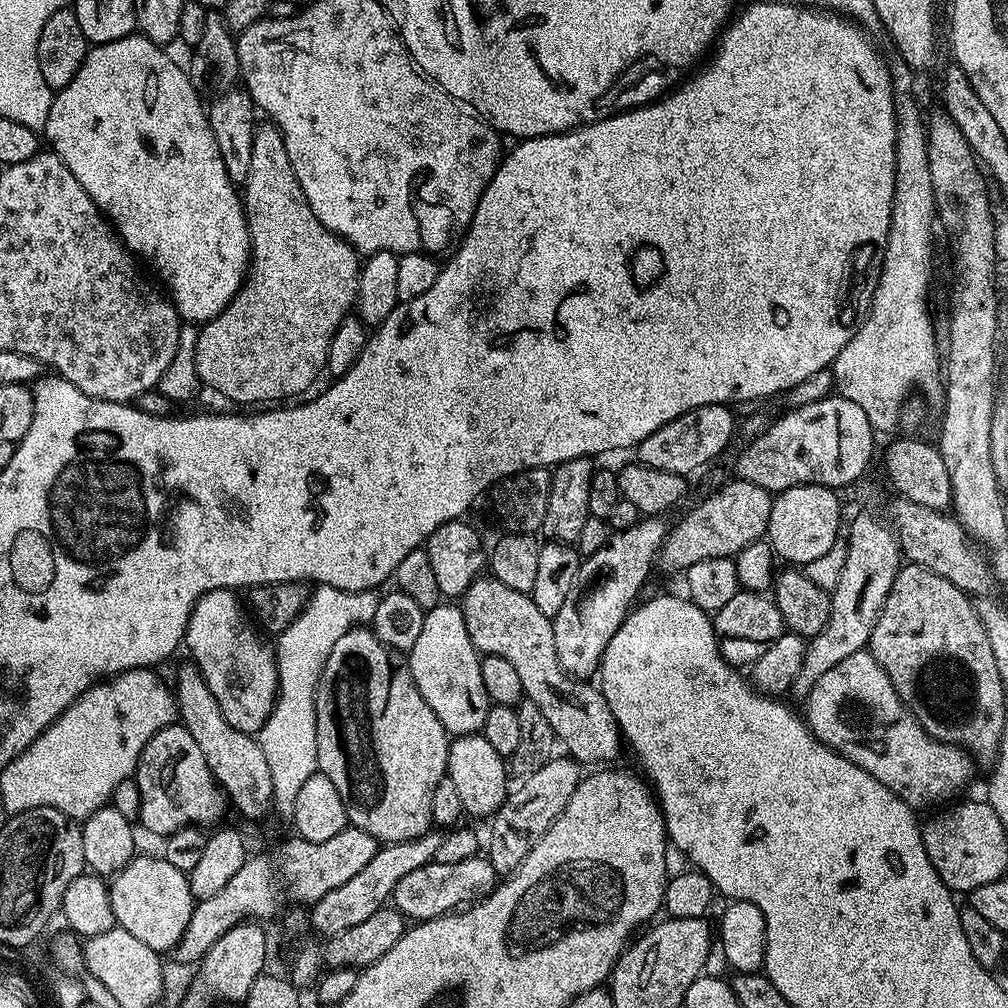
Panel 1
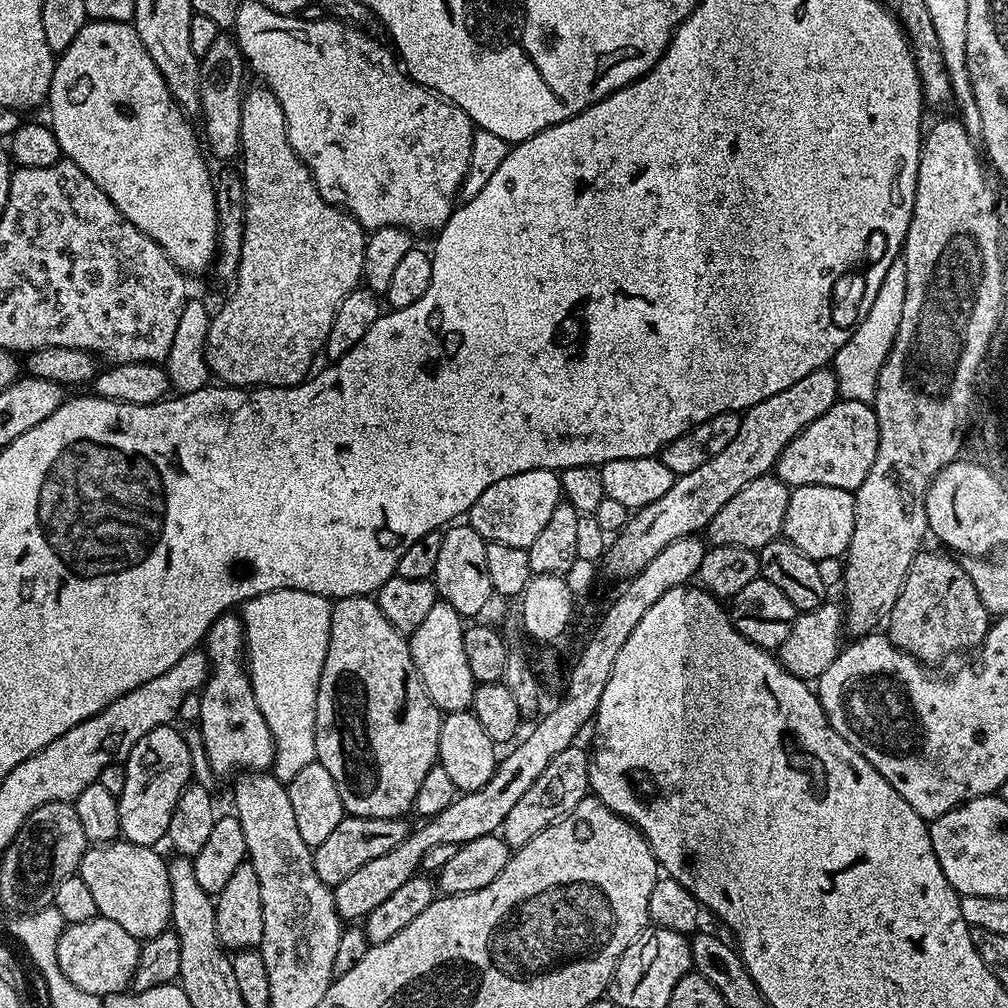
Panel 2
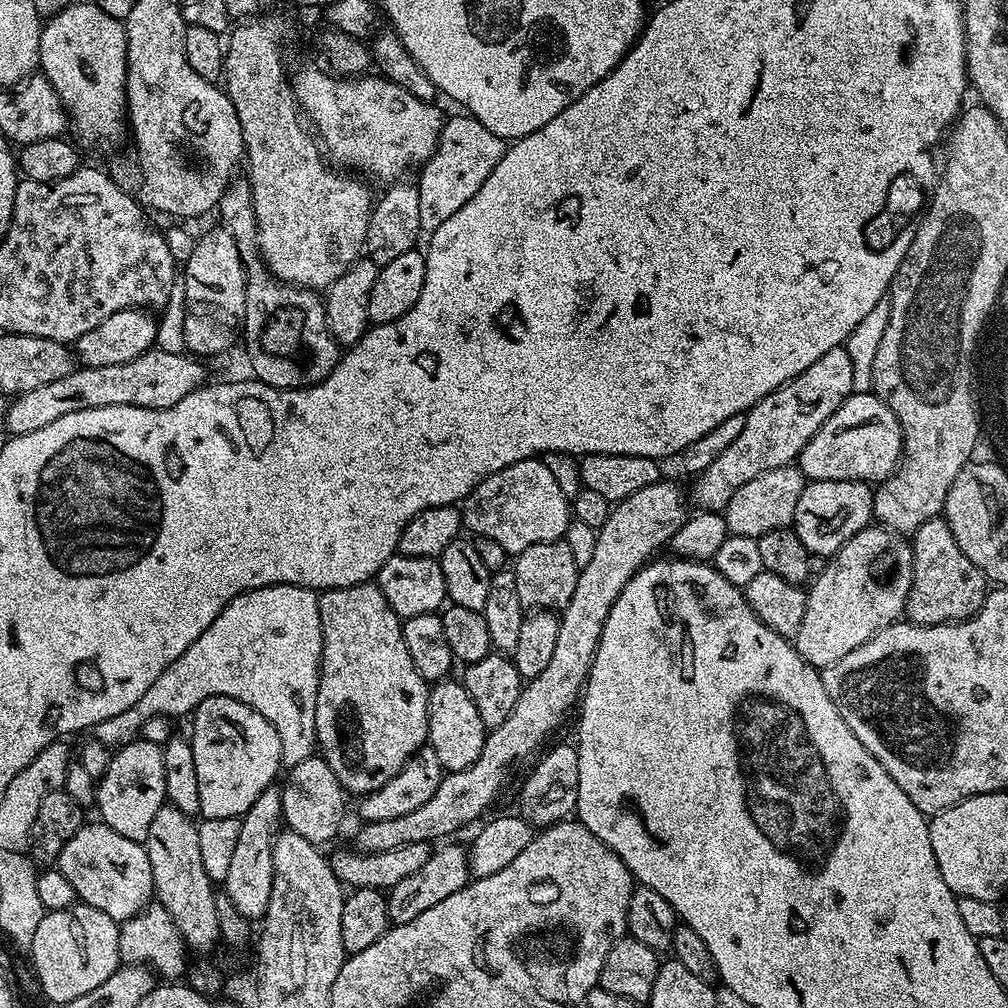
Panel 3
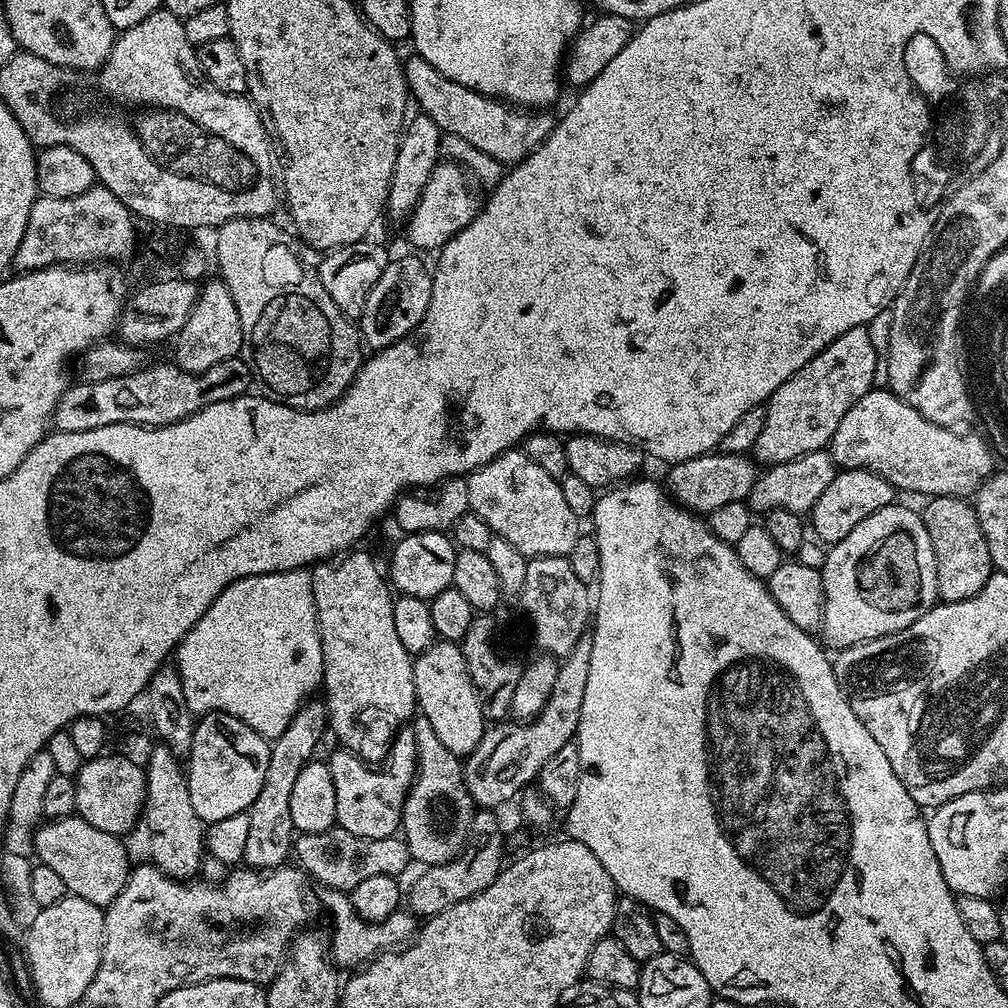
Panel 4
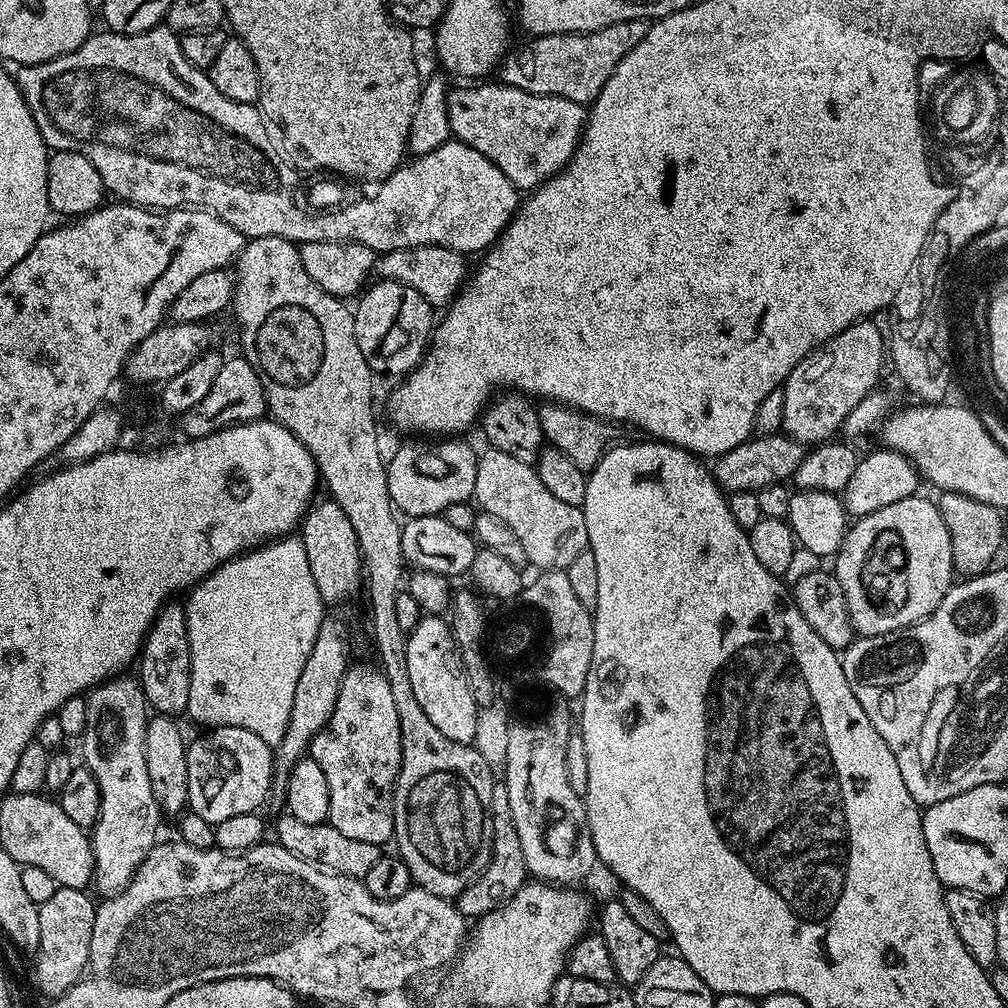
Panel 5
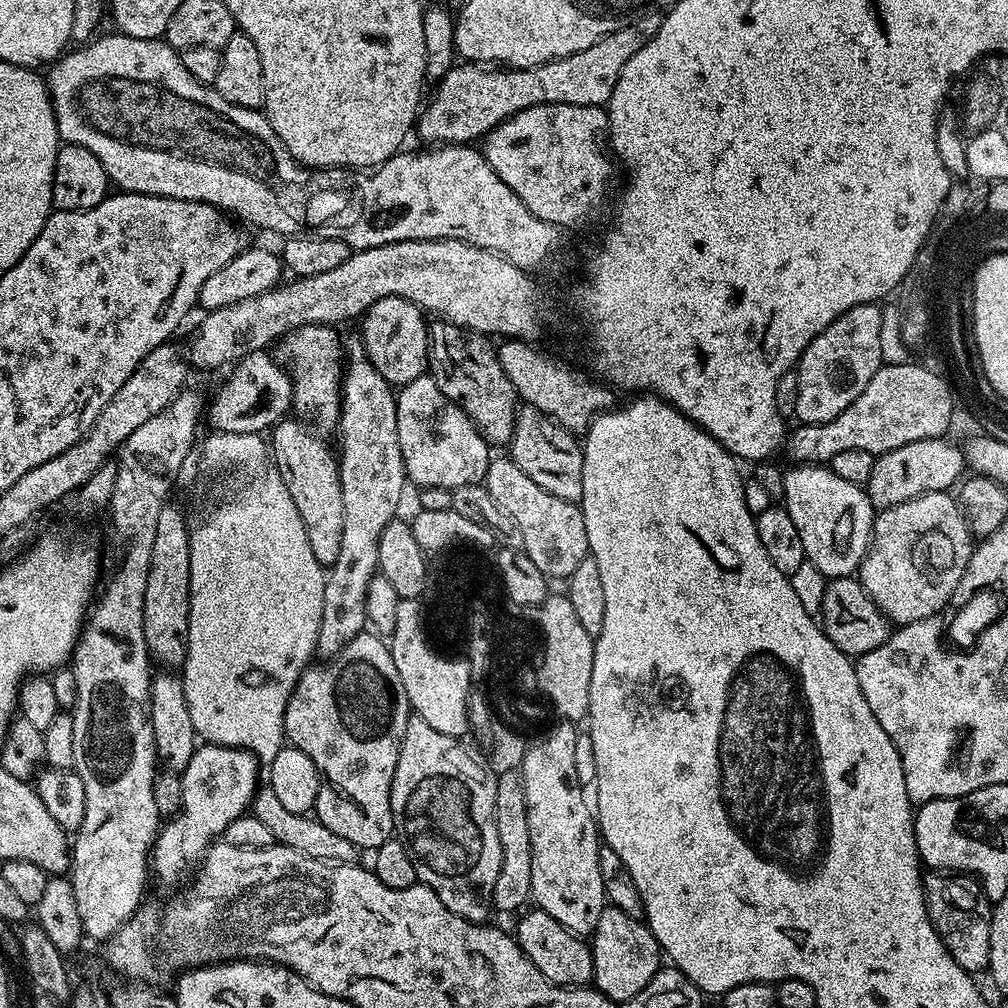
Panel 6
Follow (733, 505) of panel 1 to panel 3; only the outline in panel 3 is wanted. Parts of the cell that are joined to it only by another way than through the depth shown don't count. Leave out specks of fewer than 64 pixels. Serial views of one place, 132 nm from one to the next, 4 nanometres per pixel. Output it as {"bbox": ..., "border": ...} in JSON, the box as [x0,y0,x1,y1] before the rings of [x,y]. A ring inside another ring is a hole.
{"bbox":[723,466,805,537],"border":[[[796,466],[770,470],[766,474],[758,474],[758,478],[750,478],[746,486],[734,490],[734,498],[730,498],[723,510],[729,533],[733,536],[759,537],[768,531],[789,527],[794,518],[794,509],[798,506],[798,498],[802,498],[805,483],[804,475]]]}

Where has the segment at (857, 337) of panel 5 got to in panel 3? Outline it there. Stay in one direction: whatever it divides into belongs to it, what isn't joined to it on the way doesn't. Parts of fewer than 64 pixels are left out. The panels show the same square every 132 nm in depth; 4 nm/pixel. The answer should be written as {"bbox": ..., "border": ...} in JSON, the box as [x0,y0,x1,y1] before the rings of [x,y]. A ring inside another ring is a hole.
{"bbox":[690,347,854,512],"border":[[[847,347],[826,350],[818,362],[806,366],[790,382],[778,390],[766,394],[744,416],[744,429],[738,439],[722,453],[717,460],[710,462],[707,470],[699,473],[690,488],[690,500],[697,509],[705,512],[723,512],[734,498],[734,490],[746,486],[750,478],[766,474],[770,470],[789,467],[799,457],[800,452],[818,434],[818,430],[842,406],[847,396],[851,396],[854,382],[854,362],[850,362]]]}

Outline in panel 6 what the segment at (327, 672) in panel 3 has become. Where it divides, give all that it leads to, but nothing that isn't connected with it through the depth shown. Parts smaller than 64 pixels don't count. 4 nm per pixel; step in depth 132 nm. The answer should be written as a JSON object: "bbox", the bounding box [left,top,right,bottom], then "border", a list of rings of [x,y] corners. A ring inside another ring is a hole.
{"bbox":[270,418,342,566],"border":[[[285,418],[271,429],[270,451],[286,490],[290,490],[290,498],[294,498],[294,506],[298,506],[314,558],[318,558],[321,566],[331,566],[342,547],[342,482],[333,449],[331,452],[327,442],[319,438],[324,439],[305,421]]]}

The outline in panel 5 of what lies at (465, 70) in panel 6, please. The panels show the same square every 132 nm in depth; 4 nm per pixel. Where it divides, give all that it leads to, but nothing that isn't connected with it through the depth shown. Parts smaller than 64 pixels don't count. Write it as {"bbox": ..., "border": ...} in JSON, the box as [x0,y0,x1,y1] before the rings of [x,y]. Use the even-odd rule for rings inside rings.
{"bbox":[498,20,649,106],"border":[[[627,20],[614,22],[610,26],[602,26],[602,30],[593,32],[559,32],[537,36],[531,41],[532,52],[528,48],[522,49],[520,53],[512,50],[501,59],[498,65],[499,83],[509,84],[518,90],[526,90],[526,94],[570,98],[570,102],[578,102],[585,106],[591,105],[592,101],[598,98],[598,94],[602,94],[602,86],[610,82],[610,74],[614,74],[618,62],[622,62],[622,58],[626,58],[626,54],[630,54],[630,50],[634,50],[634,46],[642,42],[642,38],[646,38],[649,27],[647,20]]]}

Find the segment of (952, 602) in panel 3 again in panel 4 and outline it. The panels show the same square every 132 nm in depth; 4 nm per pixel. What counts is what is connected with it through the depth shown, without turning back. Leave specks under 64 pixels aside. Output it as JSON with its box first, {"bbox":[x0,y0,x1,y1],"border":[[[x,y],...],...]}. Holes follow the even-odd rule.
{"bbox":[922,496,994,604],"border":[[[934,496],[925,504],[928,505],[922,508],[922,515],[936,555],[937,597],[945,604],[974,598],[994,571],[975,507],[958,496]]]}

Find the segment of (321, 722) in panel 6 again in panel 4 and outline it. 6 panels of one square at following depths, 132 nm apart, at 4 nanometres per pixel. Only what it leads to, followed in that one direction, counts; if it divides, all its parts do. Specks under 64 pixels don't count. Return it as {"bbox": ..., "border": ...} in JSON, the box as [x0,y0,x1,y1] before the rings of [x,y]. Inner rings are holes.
{"bbox":[330,727,419,838],"border":[[[401,727],[400,731],[396,733],[395,740],[392,741],[392,750],[386,761],[386,767],[388,769],[385,772],[376,772],[380,770],[373,770],[369,765],[365,764],[364,761],[360,760],[356,755],[347,750],[339,750],[330,759],[330,767],[332,769],[332,777],[334,778],[334,798],[336,799],[336,824],[339,827],[350,830],[350,834],[355,836],[361,836],[362,838],[386,838],[387,836],[395,836],[401,831],[402,821],[404,819],[404,803],[408,797],[408,792],[412,789],[412,783],[416,780],[416,765],[419,758],[418,746],[416,745],[416,734],[411,727]]]}

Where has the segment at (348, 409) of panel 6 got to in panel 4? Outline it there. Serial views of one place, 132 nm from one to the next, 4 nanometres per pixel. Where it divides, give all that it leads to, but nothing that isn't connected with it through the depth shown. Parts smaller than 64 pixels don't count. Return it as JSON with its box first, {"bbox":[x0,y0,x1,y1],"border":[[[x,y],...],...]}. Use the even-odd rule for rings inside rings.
{"bbox":[243,699,328,870],"border":[[[309,699],[294,714],[290,726],[281,736],[271,741],[268,753],[270,762],[266,766],[266,778],[258,798],[254,798],[248,812],[250,818],[250,835],[246,841],[246,854],[243,863],[257,870],[278,868],[294,848],[294,818],[290,818],[290,794],[294,791],[294,781],[302,774],[302,766],[317,755],[316,747],[320,744],[320,735],[328,728],[328,705],[323,699]]]}

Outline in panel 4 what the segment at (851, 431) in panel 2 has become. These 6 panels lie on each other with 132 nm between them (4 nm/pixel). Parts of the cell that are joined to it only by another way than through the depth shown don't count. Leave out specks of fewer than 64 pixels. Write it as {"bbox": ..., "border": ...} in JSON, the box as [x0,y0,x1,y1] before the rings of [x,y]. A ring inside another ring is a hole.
{"bbox":[830,387,994,498],"border":[[[873,387],[862,398],[858,398],[858,402],[854,402],[850,410],[846,410],[842,422],[838,422],[838,430],[834,430],[830,445],[830,455],[837,469],[865,468],[886,478],[886,482],[890,482],[892,487],[901,493],[921,492],[924,498],[967,497],[975,493],[976,489],[992,475],[994,453],[988,440],[979,431],[960,432],[964,430],[944,428],[941,424],[930,422],[918,410],[898,399],[892,391],[881,388]]]}

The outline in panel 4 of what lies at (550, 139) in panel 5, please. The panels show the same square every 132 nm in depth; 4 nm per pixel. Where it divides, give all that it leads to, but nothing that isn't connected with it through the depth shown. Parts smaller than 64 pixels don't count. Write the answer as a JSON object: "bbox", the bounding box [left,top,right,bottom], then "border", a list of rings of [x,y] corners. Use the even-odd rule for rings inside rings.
{"bbox":[403,54,554,166],"border":[[[415,54],[409,56],[409,60],[407,57],[403,61],[403,66],[404,81],[408,83],[411,99],[414,101],[415,107],[416,104],[420,107],[417,109],[423,115],[429,116],[440,127],[441,133],[464,138],[466,142],[470,142],[478,150],[484,151],[503,166],[515,166],[519,164],[521,160],[524,160],[532,152],[535,152],[537,146],[551,134],[554,123],[554,116],[550,114],[551,111],[521,110],[519,107],[513,106],[503,100],[484,96],[481,92],[475,92],[458,82],[454,82],[450,78],[446,78],[446,74],[442,74],[437,68],[430,66],[430,62],[426,62],[426,58]]]}

